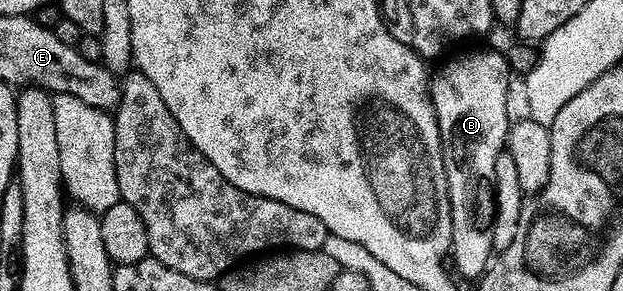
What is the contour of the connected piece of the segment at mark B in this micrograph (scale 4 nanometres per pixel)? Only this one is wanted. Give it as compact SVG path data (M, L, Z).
M473 52L449 61L435 76L430 79L429 91L435 116L438 118L439 137L443 143L443 165L449 190L449 206L453 222L450 259L461 271L472 268L476 274L482 273L492 263L493 225L495 218L494 171L499 155L505 152L507 132L510 120L505 108L508 80L511 77L509 64L499 52Z

